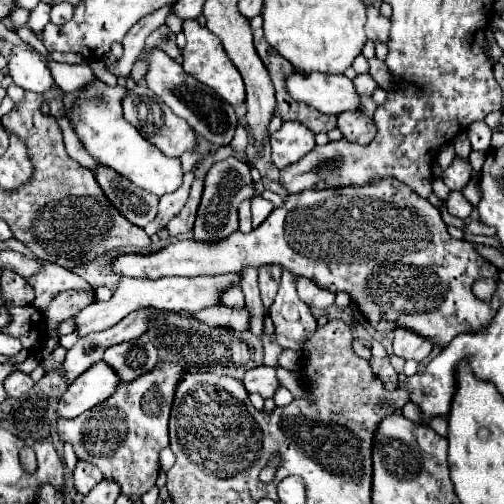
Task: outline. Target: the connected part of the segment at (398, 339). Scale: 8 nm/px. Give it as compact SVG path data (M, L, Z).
M397 328L395 338L393 338L393 354L401 356L405 360L415 360L415 362L423 362L429 354L431 354L433 346L429 342L425 342L425 338L419 338L417 334Z

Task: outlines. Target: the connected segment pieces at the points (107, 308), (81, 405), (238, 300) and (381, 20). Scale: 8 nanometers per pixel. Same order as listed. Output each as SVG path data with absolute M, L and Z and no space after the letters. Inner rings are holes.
M225 274L225 276L195 276L195 278L161 278L161 280L149 280L149 278L121 278L117 284L117 290L113 292L111 300L107 302L93 302L85 310L81 310L75 316L77 332L79 336L91 334L95 330L107 330L109 326L117 324L121 318L131 314L139 308L157 308L157 310L203 310L203 306L213 306L219 302L217 290L221 286L227 286L229 282L239 284L241 276L237 274Z
M103 360L95 362L93 366L89 366L89 370L85 370L69 384L67 392L57 404L57 416L75 418L91 410L93 406L109 398L117 390L119 382L121 378L109 364L105 364Z
M231 286L231 288L227 288L227 290L221 294L221 302L223 302L225 306L245 306L241 288L239 288L239 286Z
M375 6L367 8L367 24L365 24L365 32L367 38L373 42L389 42L389 30L391 30L391 22L389 18L381 16L381 12Z

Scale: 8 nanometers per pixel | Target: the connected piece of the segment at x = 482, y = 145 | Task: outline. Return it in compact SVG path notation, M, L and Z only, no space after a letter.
M475 122L473 126L469 126L467 130L469 140L471 140L471 148L477 152L487 154L491 150L491 128L485 122Z

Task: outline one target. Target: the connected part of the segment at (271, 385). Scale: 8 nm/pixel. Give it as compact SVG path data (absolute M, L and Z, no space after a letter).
M257 366L245 372L245 376L241 378L245 390L249 394L259 394L263 398L273 398L275 390L279 388L277 376L275 376L275 368L271 366Z

